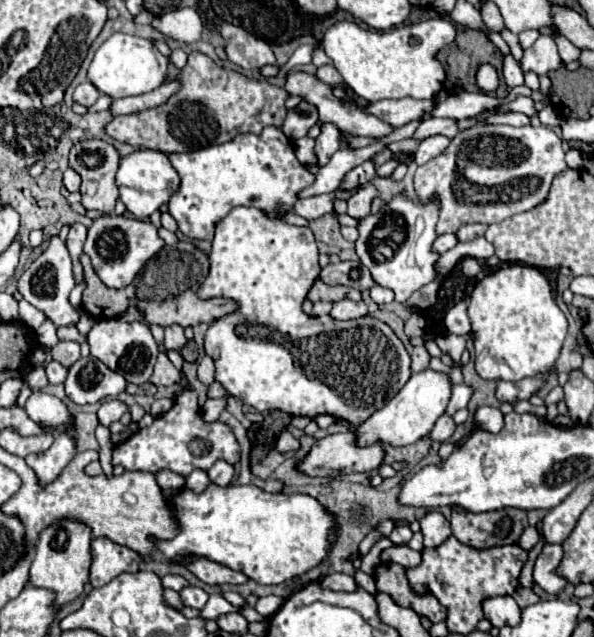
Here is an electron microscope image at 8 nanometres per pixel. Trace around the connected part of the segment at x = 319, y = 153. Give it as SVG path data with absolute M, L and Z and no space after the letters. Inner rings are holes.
M323 124L321 134L315 140L315 156L317 156L317 166L325 166L329 158L339 150L339 130L335 126Z

